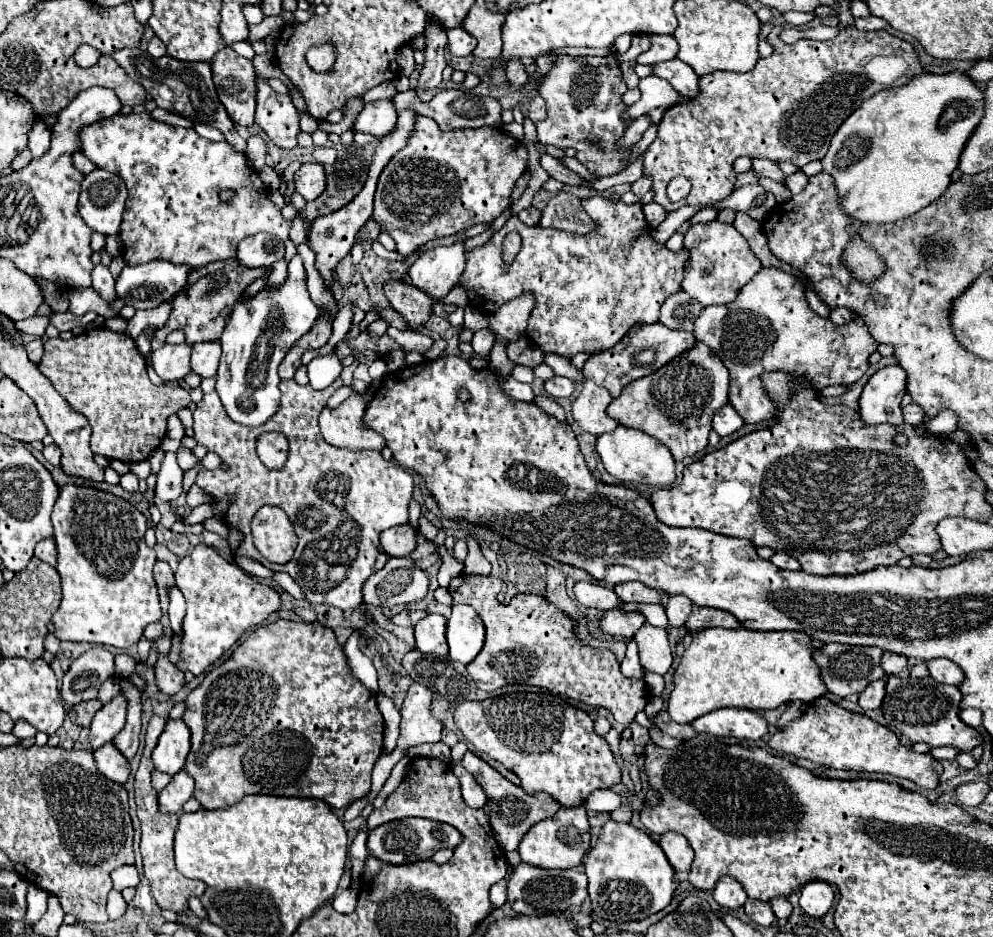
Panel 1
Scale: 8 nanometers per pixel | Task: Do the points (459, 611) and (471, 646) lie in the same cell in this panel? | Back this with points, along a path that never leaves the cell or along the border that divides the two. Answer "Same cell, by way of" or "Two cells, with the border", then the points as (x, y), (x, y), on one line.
Same cell, by way of (459, 629)

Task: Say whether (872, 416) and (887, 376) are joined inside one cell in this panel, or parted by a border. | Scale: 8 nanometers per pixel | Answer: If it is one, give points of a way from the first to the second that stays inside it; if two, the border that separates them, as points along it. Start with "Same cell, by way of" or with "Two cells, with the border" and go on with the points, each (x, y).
Same cell, by way of (881, 396)

